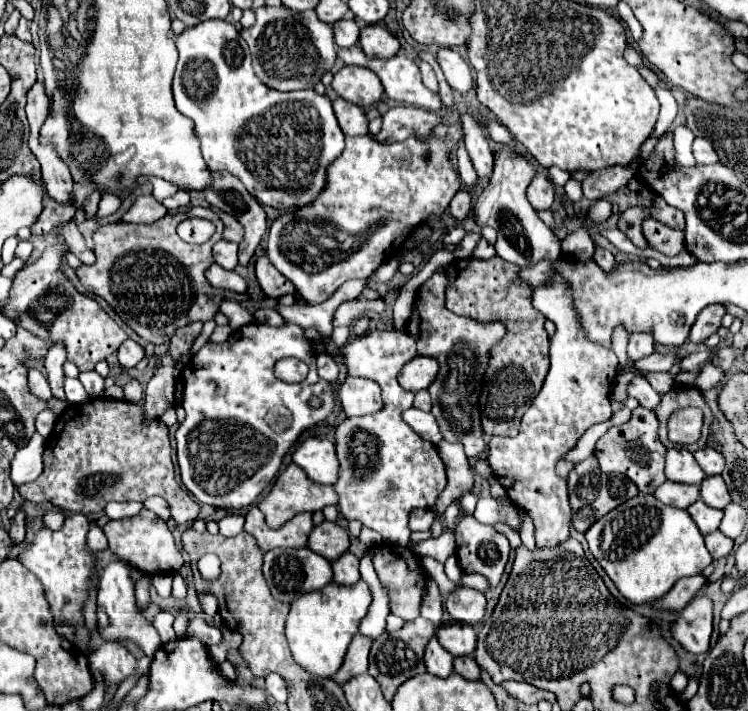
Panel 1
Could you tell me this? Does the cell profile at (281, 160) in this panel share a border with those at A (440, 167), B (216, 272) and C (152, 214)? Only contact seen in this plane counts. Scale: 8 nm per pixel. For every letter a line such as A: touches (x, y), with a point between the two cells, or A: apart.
A: touches (326, 181)
B: apart
C: apart

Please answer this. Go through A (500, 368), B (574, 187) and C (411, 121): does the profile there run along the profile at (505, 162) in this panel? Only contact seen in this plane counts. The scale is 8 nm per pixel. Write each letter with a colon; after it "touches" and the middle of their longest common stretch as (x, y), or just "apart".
A: touches (507, 260)
B: apart
C: apart

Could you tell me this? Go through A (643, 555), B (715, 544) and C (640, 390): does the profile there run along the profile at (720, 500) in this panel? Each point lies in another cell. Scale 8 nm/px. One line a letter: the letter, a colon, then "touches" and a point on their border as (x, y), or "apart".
A: apart
B: apart
C: apart

